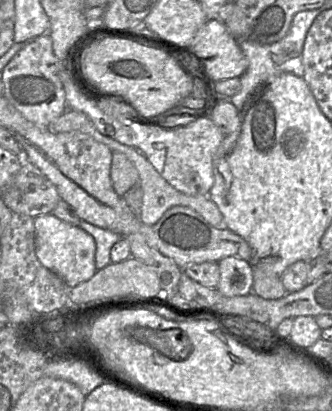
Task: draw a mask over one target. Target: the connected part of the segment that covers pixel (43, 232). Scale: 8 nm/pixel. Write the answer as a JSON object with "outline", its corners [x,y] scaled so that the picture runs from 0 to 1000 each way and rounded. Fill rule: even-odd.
{"outline":[[[157,521],[105,528],[102,552],[105,613],[114,633],[133,650],[184,674],[211,701],[268,681],[289,664],[289,594],[262,564],[178,535]]]}

